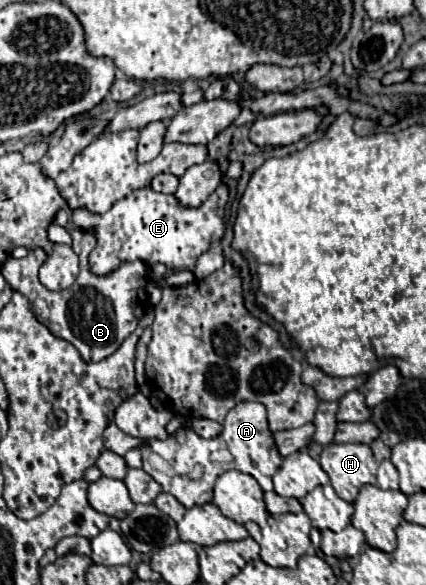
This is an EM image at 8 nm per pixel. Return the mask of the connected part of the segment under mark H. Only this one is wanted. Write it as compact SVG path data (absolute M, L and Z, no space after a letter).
M331 444L319 456L321 468L329 474L333 490L353 502L365 484L375 484L377 460L367 444Z

